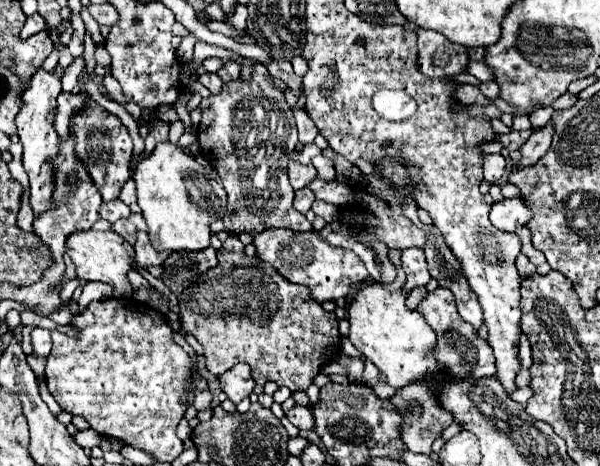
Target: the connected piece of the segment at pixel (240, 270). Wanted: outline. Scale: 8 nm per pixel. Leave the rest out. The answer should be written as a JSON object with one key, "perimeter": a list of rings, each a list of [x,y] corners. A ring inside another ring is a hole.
{"perimeter":[[[228,237],[224,241],[222,249],[218,251],[218,265],[202,273],[194,285],[184,289],[178,301],[178,309],[182,329],[192,333],[204,347],[206,369],[216,377],[232,369],[236,363],[248,363],[258,385],[276,381],[278,387],[306,391],[322,365],[332,363],[340,353],[338,317],[310,301],[310,289],[306,289],[306,285],[290,283],[270,263],[264,263],[258,257],[246,257],[244,245],[236,237]]]}

